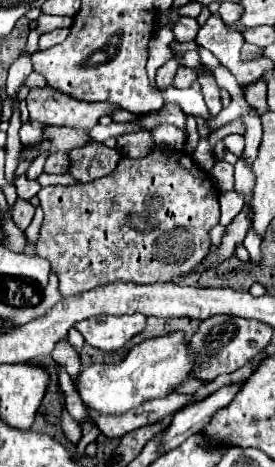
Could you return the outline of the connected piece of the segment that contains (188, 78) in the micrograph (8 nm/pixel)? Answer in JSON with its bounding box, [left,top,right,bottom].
[174,67,198,89]

